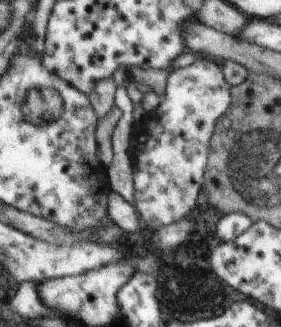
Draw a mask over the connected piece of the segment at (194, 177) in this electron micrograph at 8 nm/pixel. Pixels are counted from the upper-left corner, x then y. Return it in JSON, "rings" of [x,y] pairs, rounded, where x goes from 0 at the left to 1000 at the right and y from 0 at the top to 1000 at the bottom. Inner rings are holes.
{"rings":[[[694,180],[673,199],[598,223],[584,300],[569,306],[562,327],[491,376],[466,379],[452,462],[473,547],[477,633],[520,679],[523,706],[641,676],[698,627],[726,511],[740,511],[747,416],[758,413],[769,370],[797,352],[822,315],[822,266],[804,254],[783,205],[740,180]]]}

